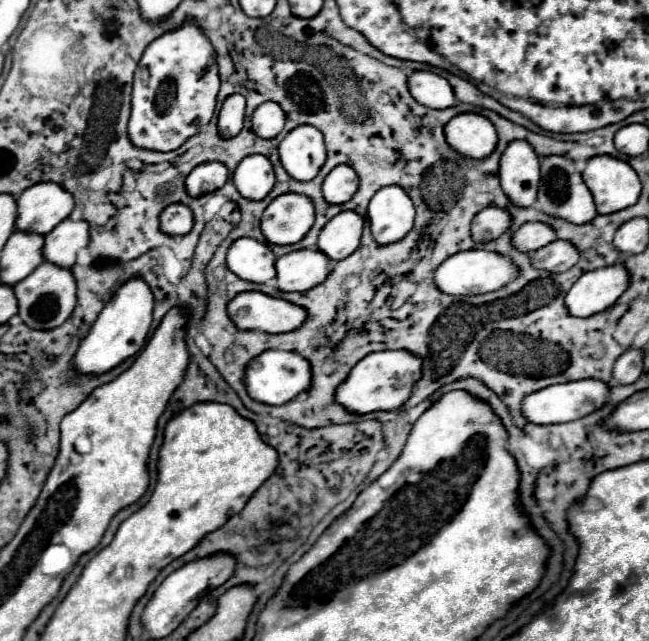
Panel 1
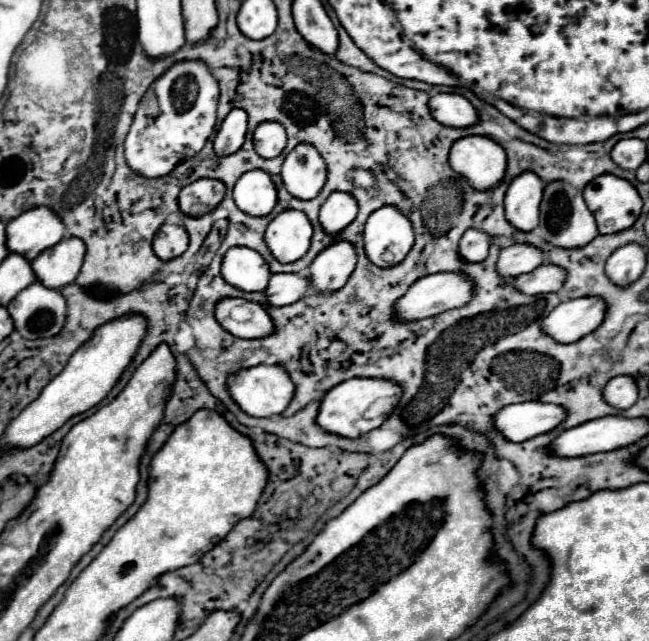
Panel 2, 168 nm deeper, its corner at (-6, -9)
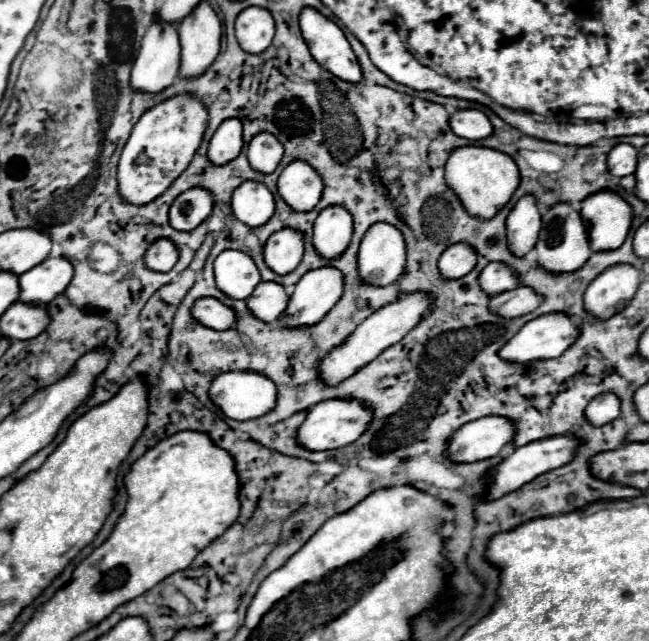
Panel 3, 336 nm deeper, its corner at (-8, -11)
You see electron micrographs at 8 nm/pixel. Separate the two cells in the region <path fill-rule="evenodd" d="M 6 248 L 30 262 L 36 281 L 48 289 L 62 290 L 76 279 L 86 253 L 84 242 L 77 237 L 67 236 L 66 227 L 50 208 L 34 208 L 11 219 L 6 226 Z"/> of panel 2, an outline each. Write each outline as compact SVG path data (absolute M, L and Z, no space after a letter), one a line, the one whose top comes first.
M34 208L7 223L6 248L23 260L33 261L66 236L66 227L50 208Z
M66 236L55 247L46 249L30 262L36 281L48 289L62 290L76 279L86 253L84 242Z

